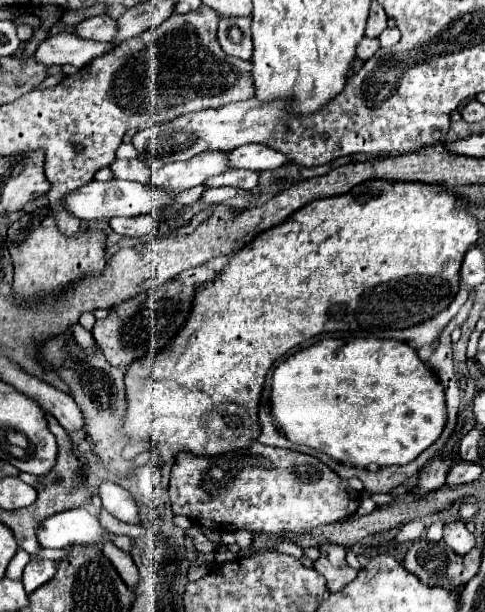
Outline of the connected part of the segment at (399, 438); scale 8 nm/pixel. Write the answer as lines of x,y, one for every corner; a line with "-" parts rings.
323,339
317,341
315,345
301,349
293,353
289,359
279,363
279,367
273,373
273,391
271,391
271,415
279,429
297,445
307,445
317,451
323,451
331,455
333,459
345,463
345,465
355,465
355,467
369,467
369,465
379,465
379,467
391,467
391,465
407,465
413,459
417,459
427,447
431,447
439,435
443,433
447,425
447,415
445,415
445,391
441,391
441,383
437,383
437,377
433,371
427,367
425,361
419,359
417,351
411,349
407,343
397,341
397,339
353,339
343,343
341,339

